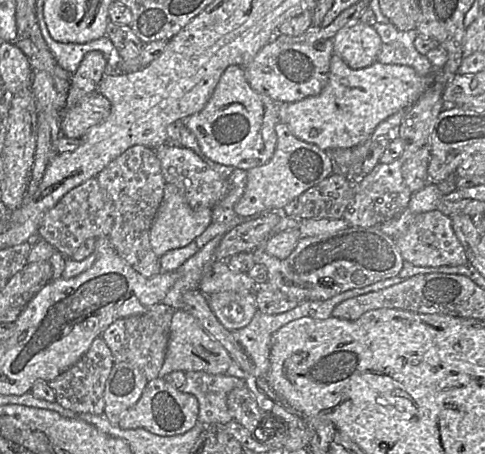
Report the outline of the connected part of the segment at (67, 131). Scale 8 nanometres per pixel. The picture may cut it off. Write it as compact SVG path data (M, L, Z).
M97 90L87 94L73 107L63 112L62 135L81 139L91 127L108 117L110 109L109 100Z

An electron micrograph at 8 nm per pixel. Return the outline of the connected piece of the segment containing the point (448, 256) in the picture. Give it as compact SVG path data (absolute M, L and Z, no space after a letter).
M437 209L414 215L406 231L394 240L404 261L415 266L439 267L467 264L465 250L453 230L452 218Z

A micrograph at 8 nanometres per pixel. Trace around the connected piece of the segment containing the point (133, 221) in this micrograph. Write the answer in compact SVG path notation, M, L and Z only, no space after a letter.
M144 145L131 146L100 171L96 179L113 202L114 222L108 238L117 254L144 277L162 272L160 257L150 245L151 225L167 184L155 151Z

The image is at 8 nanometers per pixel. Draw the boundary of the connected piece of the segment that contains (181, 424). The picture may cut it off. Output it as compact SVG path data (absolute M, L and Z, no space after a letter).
M155 378L148 382L140 399L119 419L121 429L143 428L159 436L177 436L185 434L198 423L199 404L197 398L174 387L164 378Z

